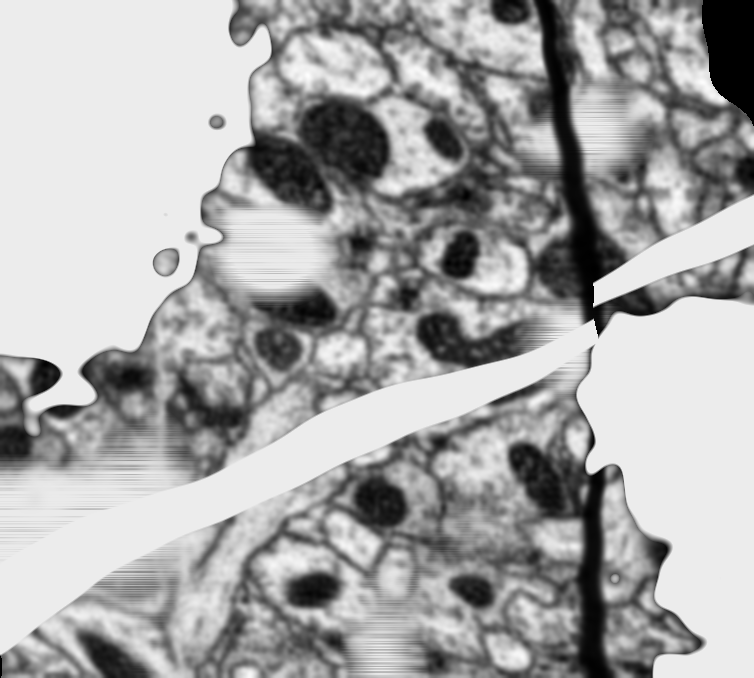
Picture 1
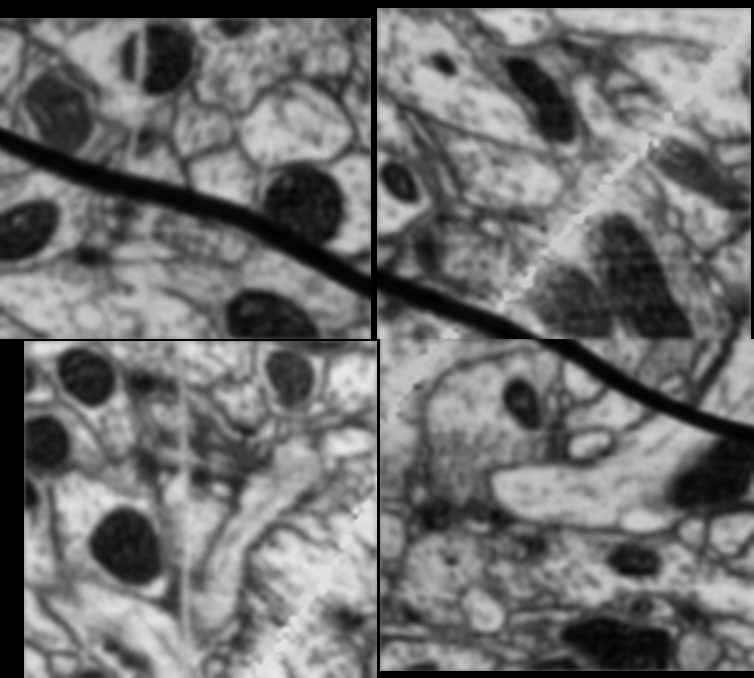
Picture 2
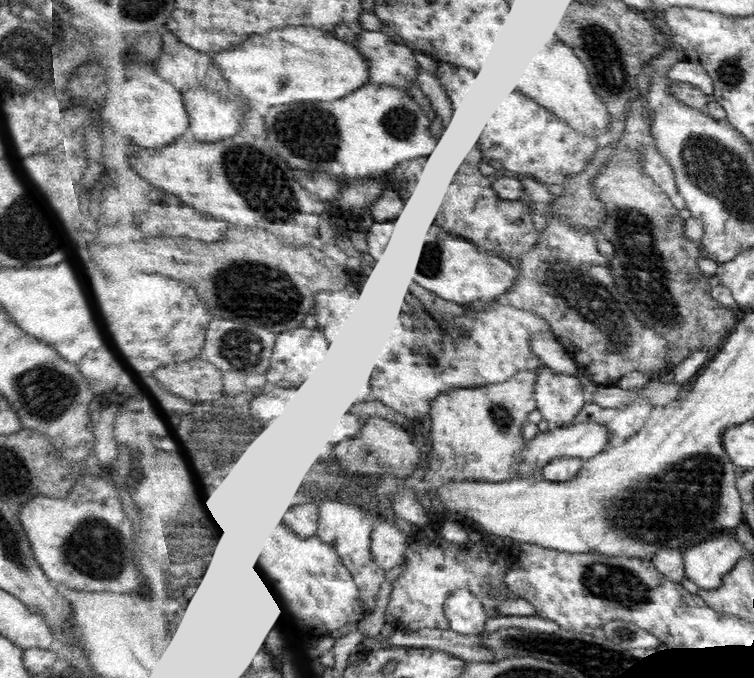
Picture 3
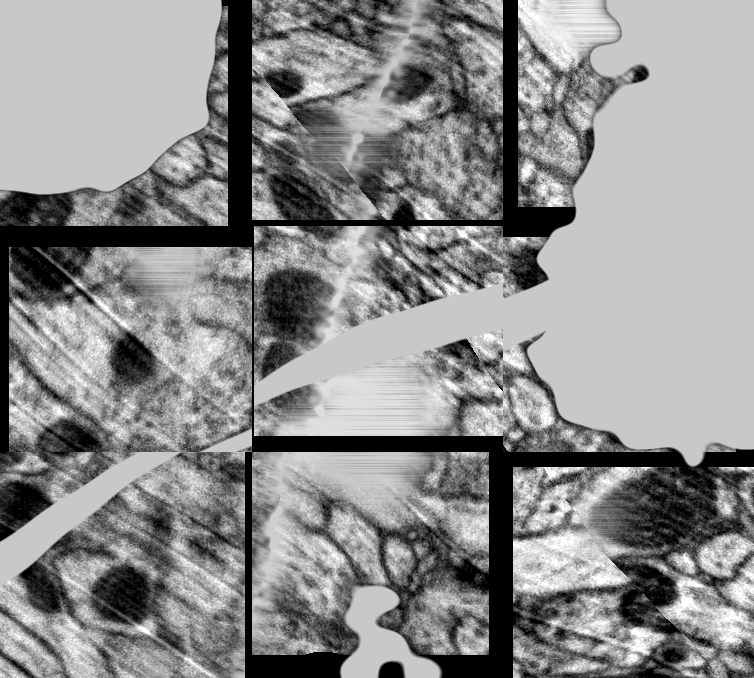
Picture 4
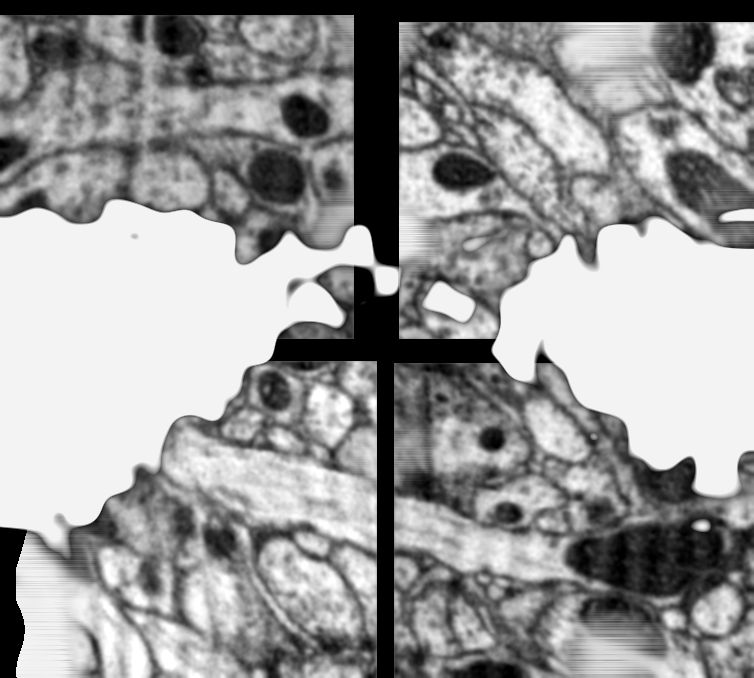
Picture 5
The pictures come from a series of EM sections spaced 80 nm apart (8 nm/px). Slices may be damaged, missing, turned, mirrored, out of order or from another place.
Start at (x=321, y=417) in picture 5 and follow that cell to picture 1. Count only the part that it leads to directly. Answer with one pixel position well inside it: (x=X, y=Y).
(x=343, y=355)

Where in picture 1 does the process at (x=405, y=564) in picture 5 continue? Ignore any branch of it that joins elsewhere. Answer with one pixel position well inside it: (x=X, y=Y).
(x=395, y=576)

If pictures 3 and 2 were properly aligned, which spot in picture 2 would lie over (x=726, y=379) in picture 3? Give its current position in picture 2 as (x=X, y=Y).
(x=737, y=386)

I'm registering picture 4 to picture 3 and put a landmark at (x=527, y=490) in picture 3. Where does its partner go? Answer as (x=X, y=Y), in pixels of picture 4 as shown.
(x=559, y=538)

